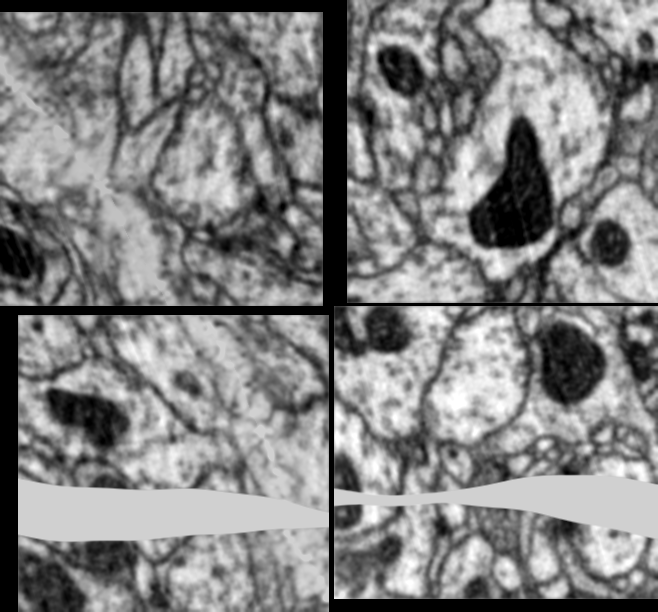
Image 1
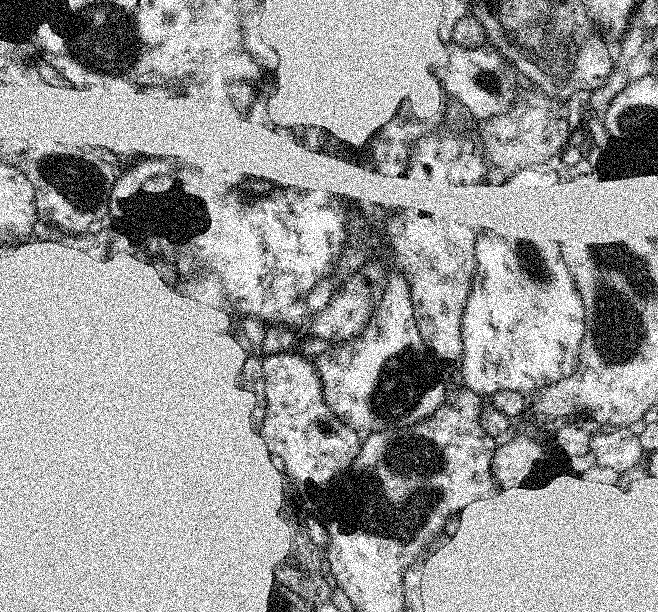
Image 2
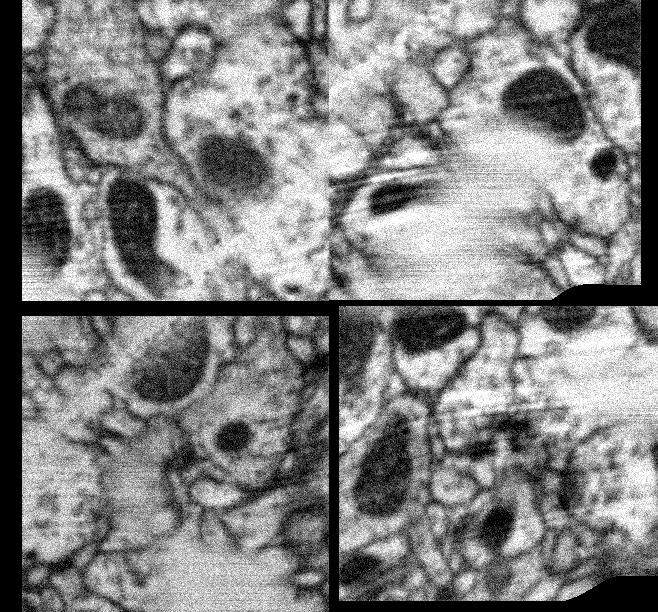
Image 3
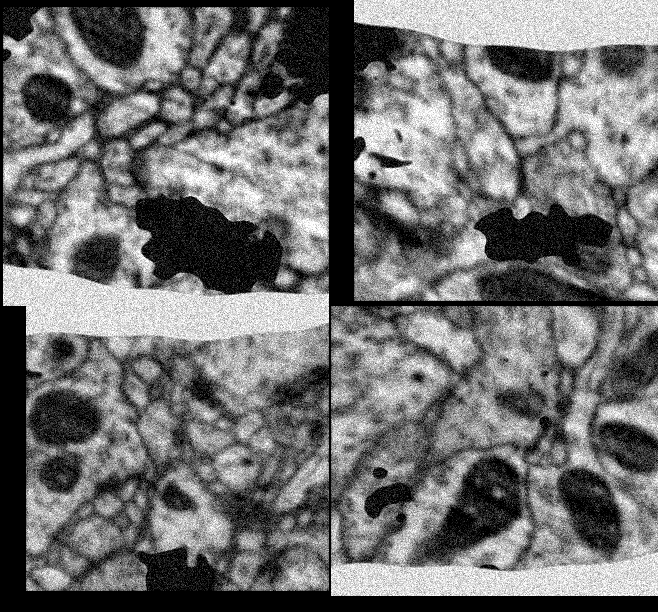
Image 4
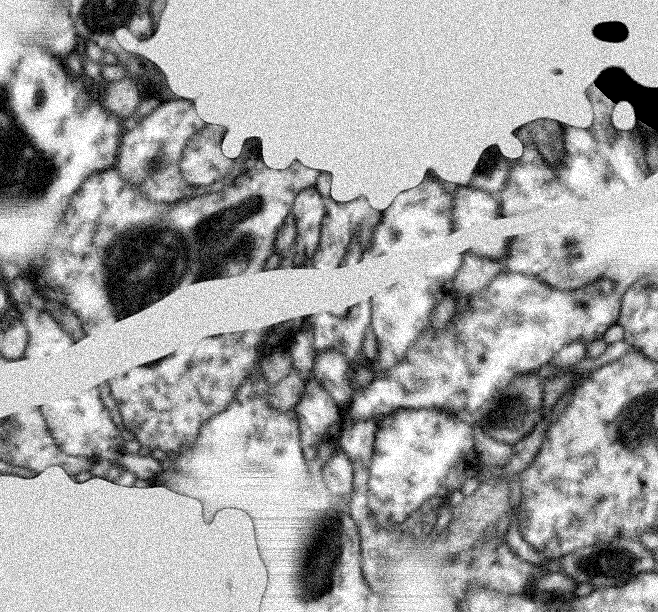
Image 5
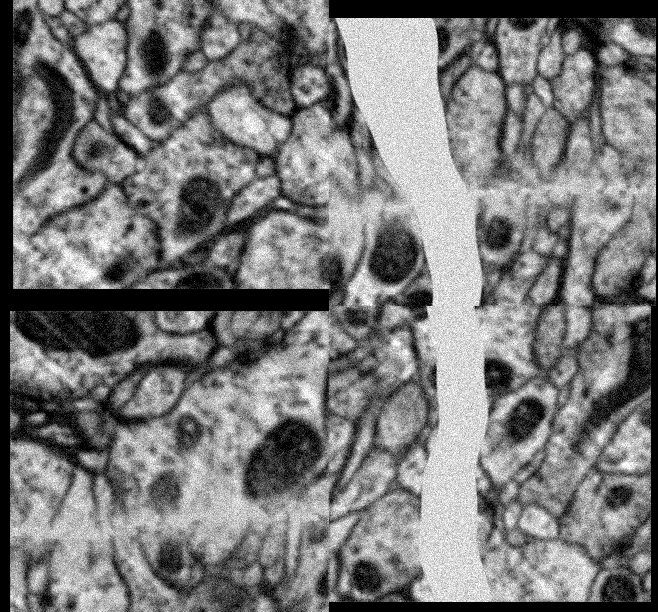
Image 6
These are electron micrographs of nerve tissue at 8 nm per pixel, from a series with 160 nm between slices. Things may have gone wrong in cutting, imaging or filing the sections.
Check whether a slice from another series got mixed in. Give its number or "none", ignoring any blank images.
6

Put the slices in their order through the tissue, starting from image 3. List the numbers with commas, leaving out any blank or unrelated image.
3, 4, 2, 1, 5

